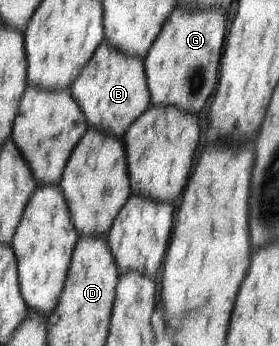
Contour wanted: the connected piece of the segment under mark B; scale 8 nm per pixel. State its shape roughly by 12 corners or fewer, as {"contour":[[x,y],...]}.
{"contour":[[103,44],[72,85],[90,129],[125,141],[151,106],[146,58]]}

